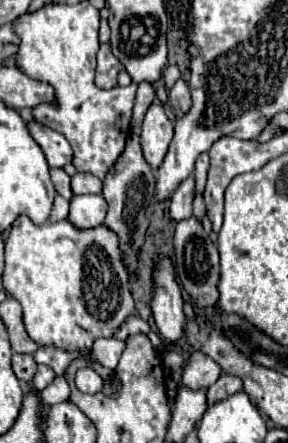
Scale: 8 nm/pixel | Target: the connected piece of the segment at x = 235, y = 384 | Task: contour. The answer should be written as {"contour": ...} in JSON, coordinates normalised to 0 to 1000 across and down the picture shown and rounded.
{"contour":[[[771,844],[750,867],[736,867],[722,876],[722,912],[743,912],[785,894],[806,894],[819,885],[840,880],[840,853],[826,849],[799,849],[799,844]]]}

